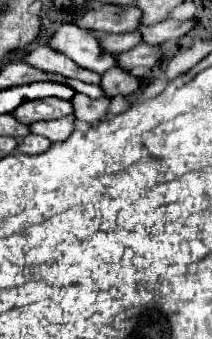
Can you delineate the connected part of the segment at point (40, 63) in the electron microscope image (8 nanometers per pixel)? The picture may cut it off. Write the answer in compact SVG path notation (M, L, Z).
M47 45L37 47L37 49L29 51L27 55L23 55L23 63L31 65L33 69L45 71L45 73L59 73L63 77L79 79L83 83L91 83L91 85L99 83L99 75L95 75L93 71L83 71L83 69L75 67L75 63L71 63L71 59L67 59L65 55L59 55L57 51L51 51Z

